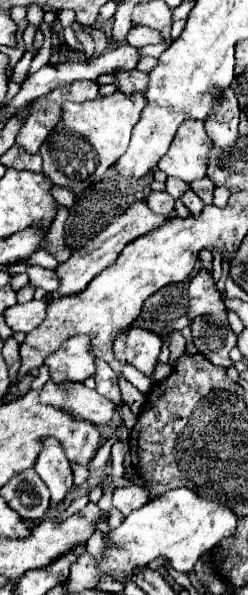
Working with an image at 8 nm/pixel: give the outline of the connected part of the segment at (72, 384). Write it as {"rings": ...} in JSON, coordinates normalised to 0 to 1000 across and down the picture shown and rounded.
{"rings":[[[194,640],[161,657],[161,677],[218,681],[226,687],[274,691],[298,704],[347,704],[379,714],[427,714],[452,704],[468,684],[444,674],[403,671],[379,654],[339,650],[339,644],[306,640]]]}

